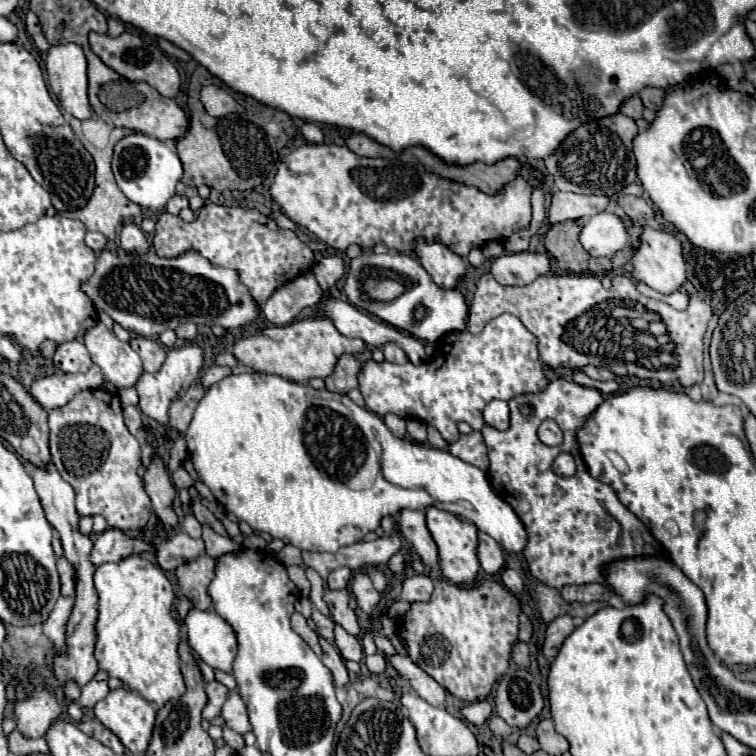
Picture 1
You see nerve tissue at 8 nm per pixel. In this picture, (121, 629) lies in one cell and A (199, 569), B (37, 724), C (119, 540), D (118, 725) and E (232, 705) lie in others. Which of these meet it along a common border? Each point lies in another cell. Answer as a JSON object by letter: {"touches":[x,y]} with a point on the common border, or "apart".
{"A":{"touches":[174,587]},"B":"apart","C":{"touches":[120,559]},"D":{"touches":[141,695]},"E":"apart"}

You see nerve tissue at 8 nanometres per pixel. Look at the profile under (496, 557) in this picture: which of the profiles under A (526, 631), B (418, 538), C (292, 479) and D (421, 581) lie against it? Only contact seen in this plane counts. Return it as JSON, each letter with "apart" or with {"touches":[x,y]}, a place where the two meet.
{"A":"apart","B":"apart","C":{"touches":[492,538]},"D":"apart"}

